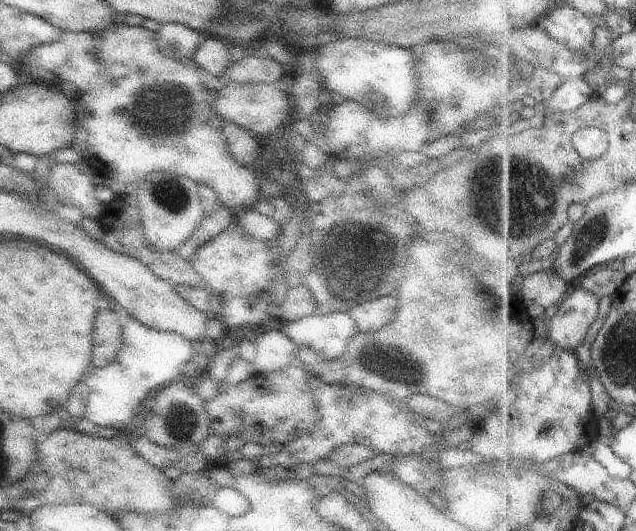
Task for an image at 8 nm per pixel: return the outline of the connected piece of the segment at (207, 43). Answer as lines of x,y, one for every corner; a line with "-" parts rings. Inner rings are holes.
210,34
202,37
200,44
196,47
192,60
201,68
208,72
209,77
217,77
224,83
222,73
236,56
228,52
228,44
216,36

